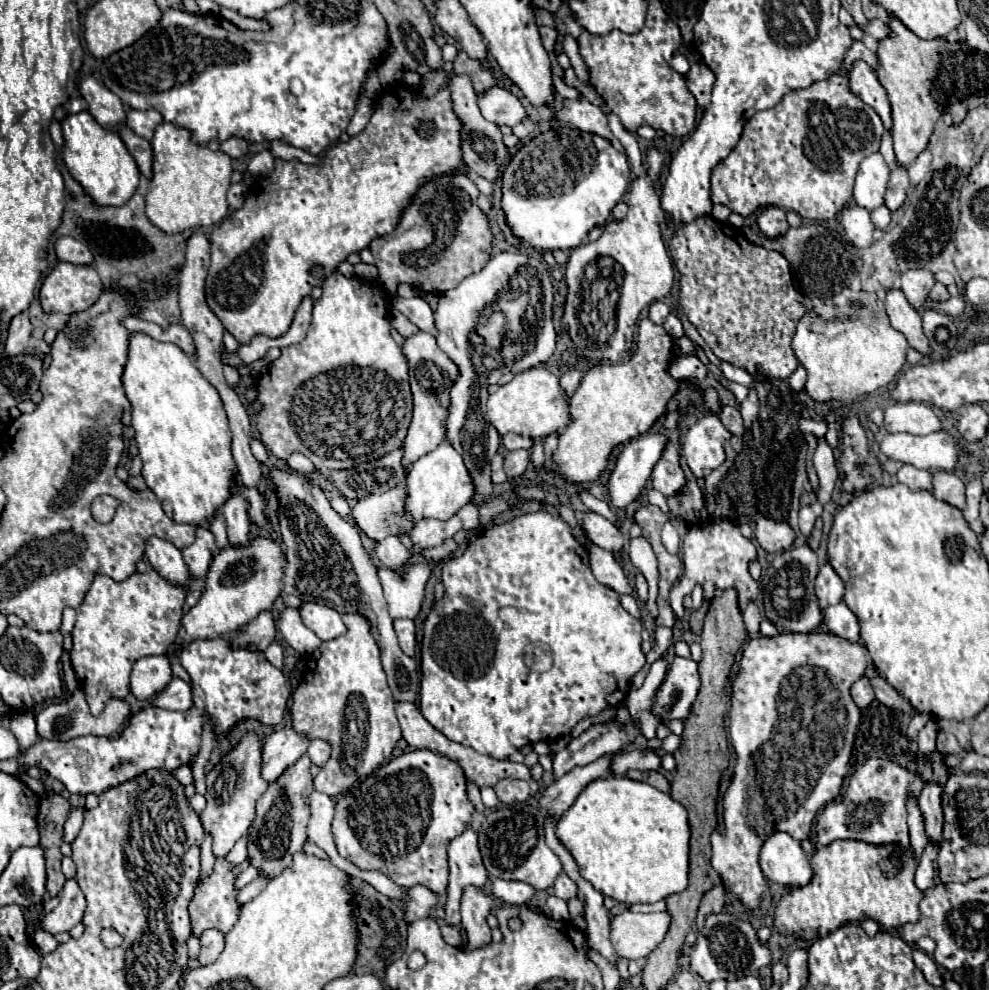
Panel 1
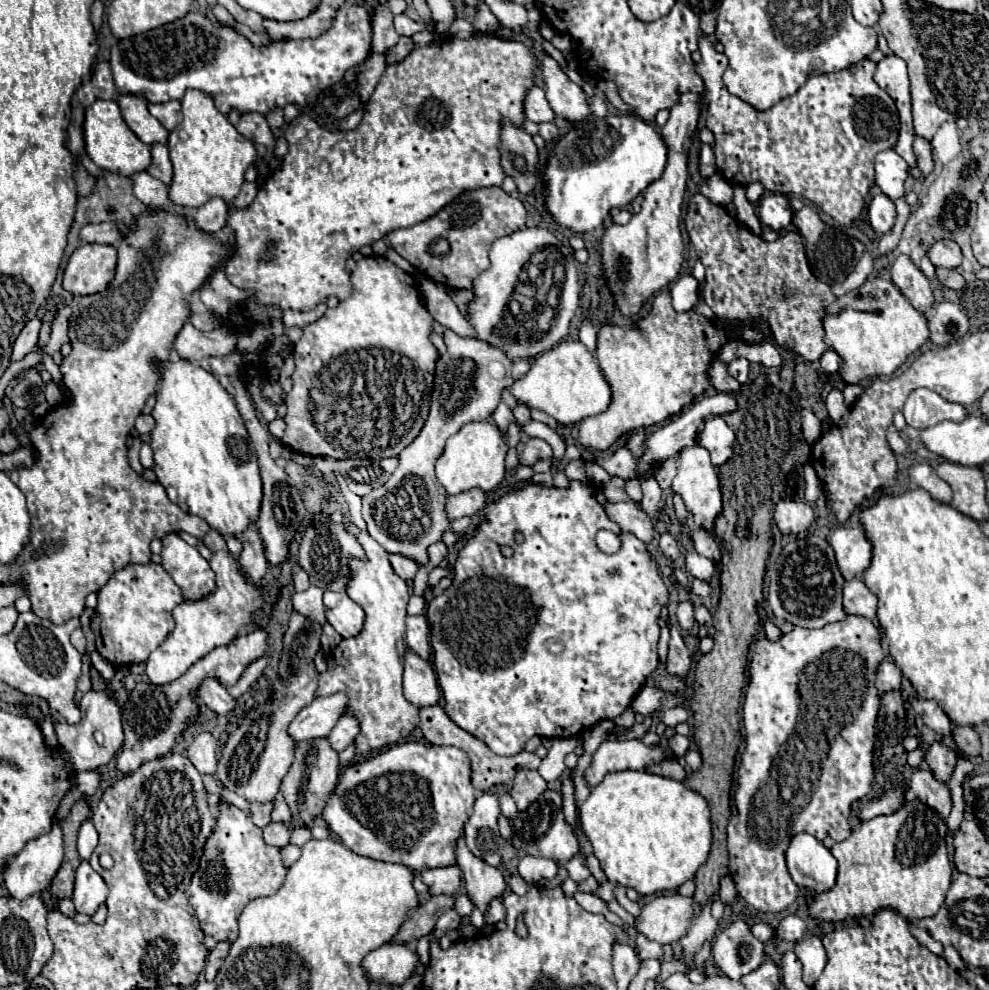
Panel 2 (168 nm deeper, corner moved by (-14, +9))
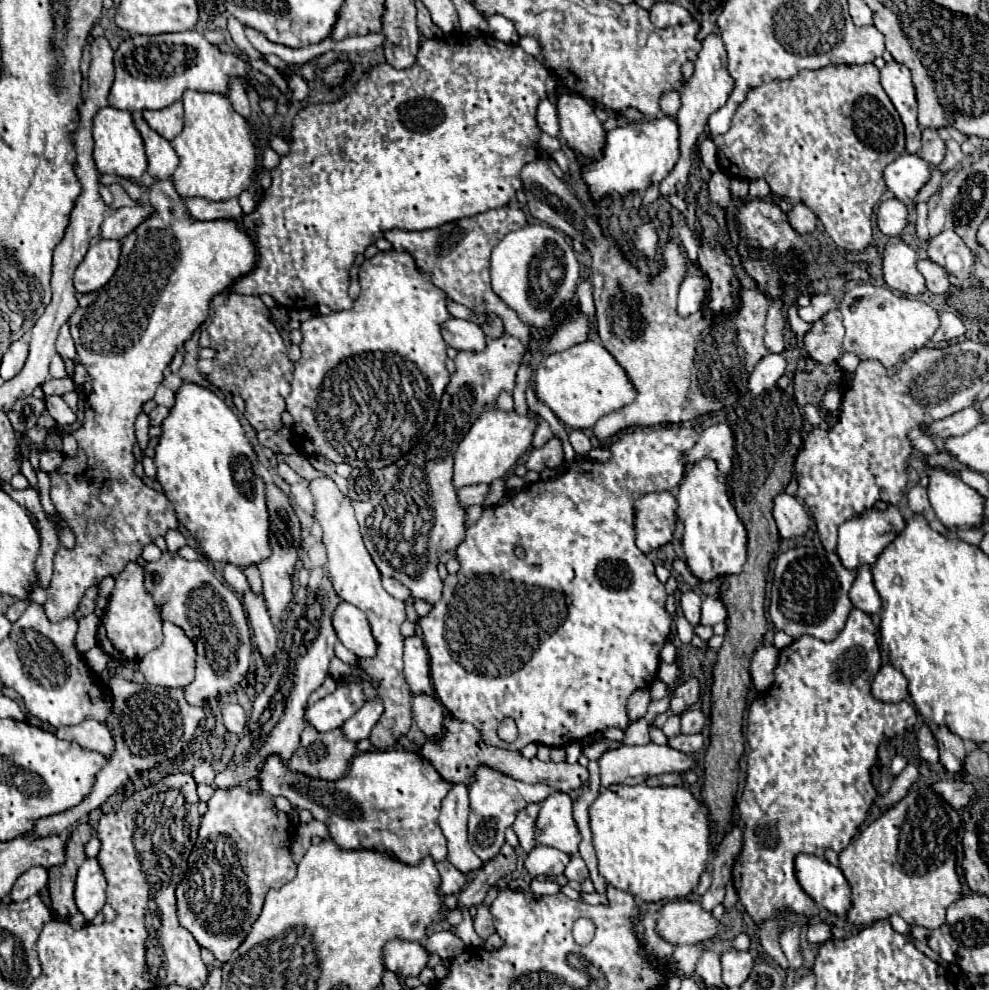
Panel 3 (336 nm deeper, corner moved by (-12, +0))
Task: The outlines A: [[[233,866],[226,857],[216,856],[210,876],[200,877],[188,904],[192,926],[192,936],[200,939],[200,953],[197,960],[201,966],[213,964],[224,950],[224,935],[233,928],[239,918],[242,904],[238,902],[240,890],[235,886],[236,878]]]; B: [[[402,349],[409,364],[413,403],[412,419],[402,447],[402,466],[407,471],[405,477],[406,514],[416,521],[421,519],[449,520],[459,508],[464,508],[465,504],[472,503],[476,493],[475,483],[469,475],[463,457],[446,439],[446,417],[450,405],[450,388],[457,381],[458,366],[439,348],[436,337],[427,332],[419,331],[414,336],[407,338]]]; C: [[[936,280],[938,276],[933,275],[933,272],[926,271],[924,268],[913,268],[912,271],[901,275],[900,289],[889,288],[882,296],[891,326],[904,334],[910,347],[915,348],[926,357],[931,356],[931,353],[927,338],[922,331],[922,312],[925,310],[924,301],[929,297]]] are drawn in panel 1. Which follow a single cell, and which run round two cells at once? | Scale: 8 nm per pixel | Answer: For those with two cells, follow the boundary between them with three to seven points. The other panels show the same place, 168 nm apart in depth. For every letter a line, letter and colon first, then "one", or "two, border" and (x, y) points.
A: two, border (224, 934), (217, 929), (207, 928), (200, 935), (200, 938)
B: two, border (446, 439), (419, 457), (407, 471)
C: two, border (900, 289), (906, 299), (921, 312)

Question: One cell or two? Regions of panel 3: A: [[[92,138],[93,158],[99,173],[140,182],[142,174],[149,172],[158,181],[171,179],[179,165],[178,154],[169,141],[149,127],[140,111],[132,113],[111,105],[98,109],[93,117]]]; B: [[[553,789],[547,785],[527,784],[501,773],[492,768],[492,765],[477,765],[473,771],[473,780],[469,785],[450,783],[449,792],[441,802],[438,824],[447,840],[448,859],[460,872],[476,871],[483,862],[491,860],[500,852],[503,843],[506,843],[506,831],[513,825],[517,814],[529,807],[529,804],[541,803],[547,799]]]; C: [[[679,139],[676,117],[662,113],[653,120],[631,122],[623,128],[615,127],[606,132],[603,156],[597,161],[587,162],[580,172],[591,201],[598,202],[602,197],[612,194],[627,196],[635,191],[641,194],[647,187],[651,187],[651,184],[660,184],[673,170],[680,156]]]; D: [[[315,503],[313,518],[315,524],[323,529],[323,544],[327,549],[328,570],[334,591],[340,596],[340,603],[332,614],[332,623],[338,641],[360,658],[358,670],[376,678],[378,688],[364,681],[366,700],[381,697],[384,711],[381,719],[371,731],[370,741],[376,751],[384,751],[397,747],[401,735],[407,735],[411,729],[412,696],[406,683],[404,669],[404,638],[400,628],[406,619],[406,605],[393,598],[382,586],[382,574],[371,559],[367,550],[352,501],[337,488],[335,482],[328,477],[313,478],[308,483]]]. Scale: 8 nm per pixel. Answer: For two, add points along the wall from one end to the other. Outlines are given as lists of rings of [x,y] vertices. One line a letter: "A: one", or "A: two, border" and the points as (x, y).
A: two, border (132, 113), (134, 123), (143, 140), (147, 163), (146, 171)
B: two, border (468, 785), (467, 841), (472, 851), (482, 862)
C: one
D: two, border (341, 600), (353, 603), (364, 613), (376, 642), (376, 652), (370, 657), (360, 659)

